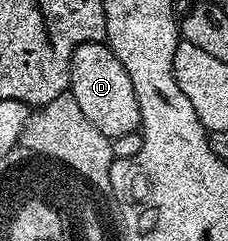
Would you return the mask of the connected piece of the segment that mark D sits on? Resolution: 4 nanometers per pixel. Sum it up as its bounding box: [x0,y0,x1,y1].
[69,40,142,140]

